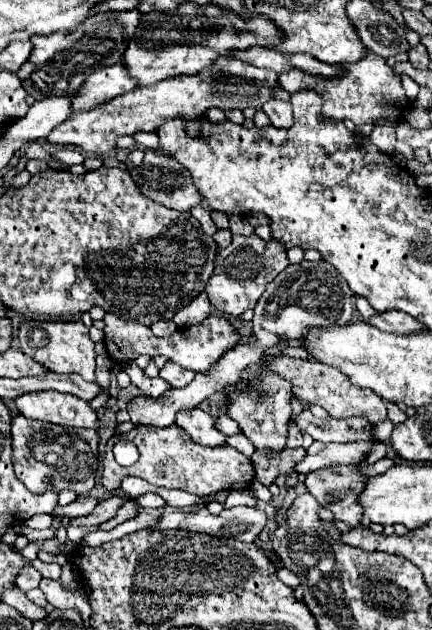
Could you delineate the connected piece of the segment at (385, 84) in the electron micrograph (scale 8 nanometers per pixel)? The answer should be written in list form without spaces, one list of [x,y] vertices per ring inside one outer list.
[[[366,51],[362,59],[356,63],[342,63],[340,75],[334,77],[318,77],[318,75],[308,75],[302,69],[292,67],[288,73],[280,73],[280,87],[286,91],[298,91],[298,89],[314,89],[324,97],[324,107],[322,113],[328,119],[350,119],[356,125],[364,123],[374,123],[378,117],[390,117],[390,119],[402,119],[402,113],[406,107],[410,107],[410,101],[406,99],[406,93],[402,89],[402,83],[394,69],[386,63],[386,59],[374,55],[372,51]]]

